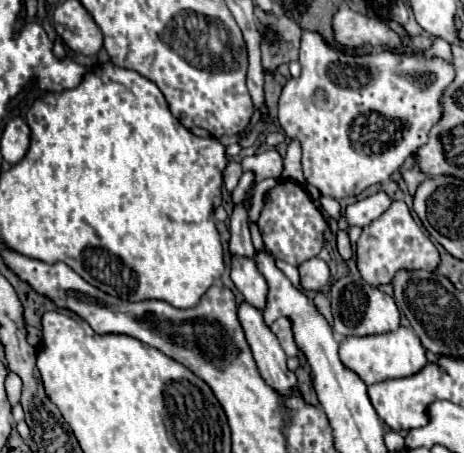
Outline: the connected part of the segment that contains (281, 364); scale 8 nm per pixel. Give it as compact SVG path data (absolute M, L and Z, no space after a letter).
M244 302L238 308L238 318L244 328L246 340L252 348L260 376L280 396L284 396L284 398L292 396L296 390L296 376L294 376L294 372L288 370L286 354L280 348L278 338L264 324L262 314L258 314L258 310L254 310L254 306Z

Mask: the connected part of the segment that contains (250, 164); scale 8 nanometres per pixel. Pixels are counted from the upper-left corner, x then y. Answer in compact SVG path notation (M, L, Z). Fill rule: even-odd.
M266 150L262 154L252 154L252 156L246 156L242 160L242 168L244 172L252 172L254 174L254 184L252 188L248 190L246 198L244 198L244 208L250 208L250 202L252 202L252 196L254 196L254 186L264 180L264 178L280 178L282 174L282 156L276 152L276 150Z

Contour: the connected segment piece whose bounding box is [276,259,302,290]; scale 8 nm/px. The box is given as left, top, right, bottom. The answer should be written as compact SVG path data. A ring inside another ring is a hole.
M276 259L276 265L280 270L282 270L282 272L287 276L287 278L290 279L291 283L296 288L302 290L302 287L300 285L300 276L297 267L292 266L280 259Z

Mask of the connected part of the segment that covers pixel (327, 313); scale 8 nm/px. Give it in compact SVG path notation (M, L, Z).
M318 292L315 295L313 302L317 310L325 317L330 326L333 326L333 316L331 312L330 303L327 297L323 293Z

